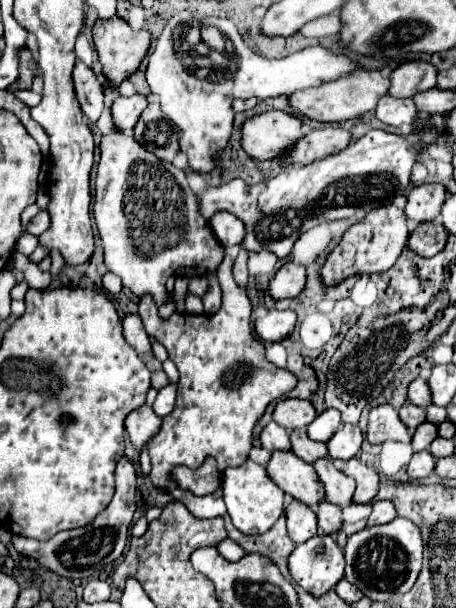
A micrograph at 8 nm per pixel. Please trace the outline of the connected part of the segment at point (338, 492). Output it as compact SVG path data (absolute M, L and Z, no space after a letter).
M325 456L325 460L317 460L317 464L313 464L313 468L325 486L325 500L329 500L341 508L349 506L351 496L355 492L355 480L345 476L343 472L339 472L333 466L333 460L327 456Z

